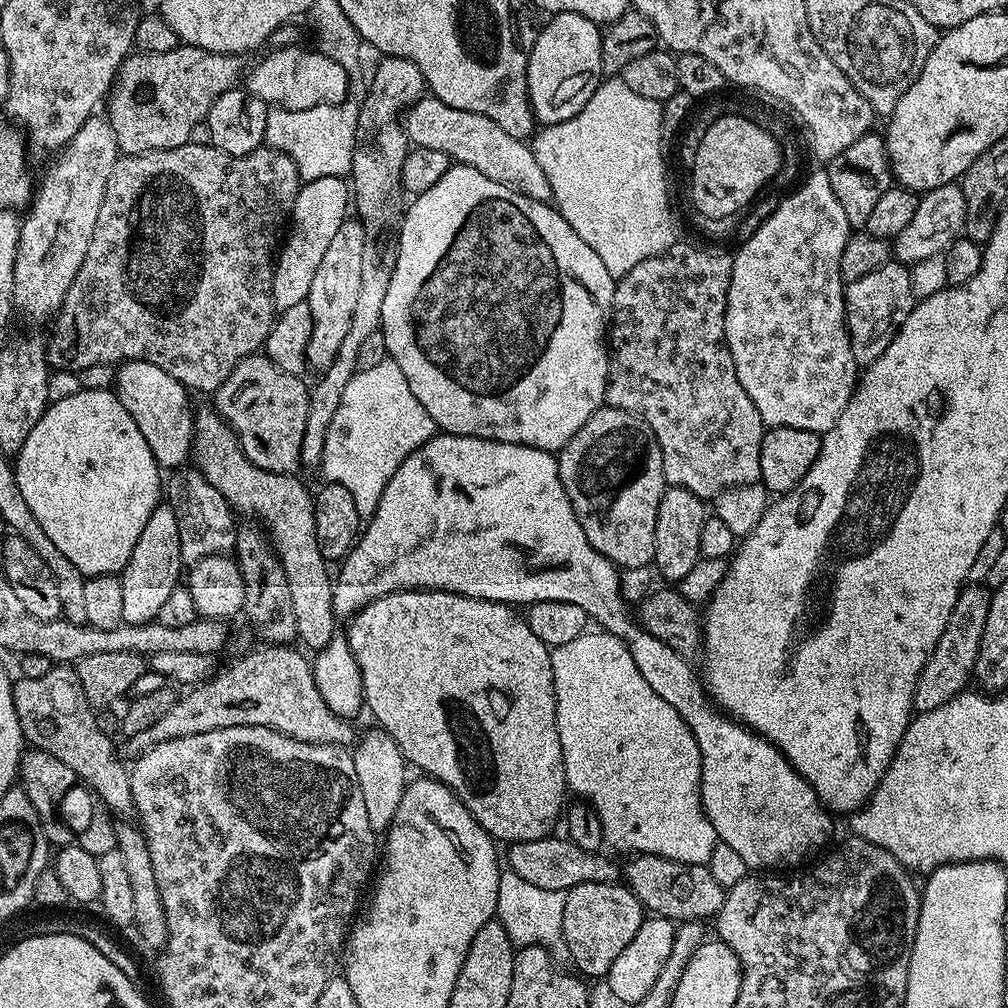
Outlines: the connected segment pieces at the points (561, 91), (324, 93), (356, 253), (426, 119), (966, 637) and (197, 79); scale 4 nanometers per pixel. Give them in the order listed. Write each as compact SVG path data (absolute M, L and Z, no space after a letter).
M558 12L551 17L548 25L541 27L536 33L536 41L528 55L528 97L532 103L532 112L541 125L566 122L590 102L594 90L600 85L605 75L600 53L601 25L595 24L590 18L582 18L582 14Z
M293 46L291 48L277 48L269 51L269 56L261 64L256 64L247 69L246 90L272 108L285 108L286 110L310 110L323 104L340 104L349 96L350 79L346 70L334 62L332 55L319 50L311 52L308 48Z
M345 219L344 224L338 226L338 234L334 234L322 262L318 262L314 282L310 282L306 303L312 315L312 329L304 358L307 367L311 371L313 368L316 374L323 374L334 362L335 354L350 331L350 318L354 318L354 305L358 303L358 294L362 291L362 250L366 246L364 236L366 229L359 219Z
M431 94L425 95L423 100L408 109L402 120L404 133L408 135L409 141L415 147L425 148L426 150L439 150L441 154L446 154L457 164L465 164L478 174L486 174L490 182L498 182L526 198L535 200L551 201L552 191L550 190L550 181L546 179L546 174L542 171L542 166L538 166L538 158L534 158L531 147L525 141L514 138L514 134L506 134L498 122L490 122L482 114L470 114L470 110L454 110L454 106L446 106L437 96Z
M969 583L958 594L950 622L946 622L946 630L942 630L942 638L938 638L938 646L934 646L934 654L926 662L916 683L912 702L917 713L935 710L942 706L942 702L950 702L950 698L969 687L968 679L973 679L976 670L976 659L982 634L986 630L986 614L991 601L989 589L978 584Z
M185 43L166 54L137 51L129 55L106 100L106 118L114 130L117 149L133 156L189 143L192 131L207 121L210 106L241 83L246 64L240 60L231 52L211 52Z

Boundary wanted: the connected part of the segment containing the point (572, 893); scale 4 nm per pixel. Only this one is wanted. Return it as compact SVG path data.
M582 882L569 888L566 893L566 910L562 910L562 944L568 947L572 960L576 963L575 971L588 976L607 977L610 966L614 966L614 958L626 950L626 946L634 938L638 926L642 926L646 909L628 886L617 882L603 884L602 882Z

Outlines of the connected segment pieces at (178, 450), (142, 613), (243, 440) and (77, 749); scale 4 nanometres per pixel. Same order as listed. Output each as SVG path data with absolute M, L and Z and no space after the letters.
M126 360L116 368L114 391L122 406L126 406L126 414L134 418L138 430L142 430L142 438L146 438L146 446L150 446L150 454L154 454L157 464L164 470L179 470L189 463L192 453L192 442L196 435L194 407L188 401L189 389L179 384L166 370L154 366L154 362L145 360Z
M167 502L156 505L156 509L146 521L146 527L138 538L138 546L134 546L134 554L130 554L130 562L126 562L124 571L118 579L122 586L122 621L126 624L150 624L156 620L158 610L166 603L166 598L181 583L182 561L180 543L178 542L178 518L174 518L174 510Z
M266 354L248 356L214 393L215 411L234 430L246 458L262 470L291 476L301 471L302 438L310 408L309 385L286 370L278 370Z
M56 664L42 678L23 678L22 682L13 683L12 697L24 739L33 749L58 758L58 762L66 762L74 770L77 781L81 785L89 784L100 799L97 801L113 817L128 818L135 813L129 765L122 759L117 745L112 745L113 737L98 728L96 712L82 690L75 667Z

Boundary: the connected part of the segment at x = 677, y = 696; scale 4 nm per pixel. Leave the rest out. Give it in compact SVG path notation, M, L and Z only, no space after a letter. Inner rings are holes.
M440 432L431 436L418 450L414 450L398 466L394 472L394 478L386 482L386 490L382 492L382 498L374 510L374 514L367 521L366 527L361 531L352 551L344 557L339 565L340 573L335 573L332 586L332 609L334 614L344 622L351 621L357 612L361 612L370 602L382 598L391 592L406 592L409 590L431 590L434 592L457 592L470 598L479 600L493 600L499 604L511 604L513 606L527 606L538 602L574 602L574 606L582 606L586 610L589 621L596 620L601 629L618 636L626 646L634 664L638 666L642 678L646 679L650 688L659 697L663 698L679 712L679 716L686 722L698 742L700 763L700 801L703 802L703 810L707 814L708 821L714 826L716 837L719 841L728 844L744 859L750 870L780 870L782 866L792 866L800 863L808 854L820 849L832 834L833 817L817 797L816 791L801 775L794 770L787 758L764 737L758 735L752 729L745 728L739 721L733 720L727 713L720 711L704 688L701 679L696 676L691 666L681 653L673 650L661 639L654 638L652 634L642 628L637 621L632 620L628 626L628 608L626 597L620 587L620 572L616 565L610 563L598 550L586 542L586 533L570 506L570 498L562 486L560 466L557 457L551 452L543 452L540 448L531 448L525 444L511 444L510 442L498 442L497 440L479 440L477 436L459 436L449 432Z

